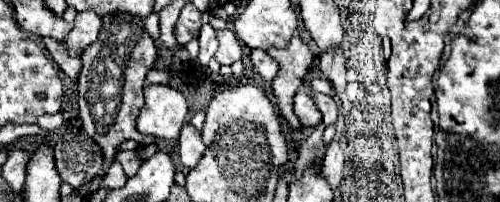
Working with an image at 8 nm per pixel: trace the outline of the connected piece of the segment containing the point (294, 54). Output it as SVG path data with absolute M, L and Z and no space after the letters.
M292 37L288 47L284 47L284 49L274 49L272 47L266 53L274 61L278 61L279 65L278 75L274 78L272 89L274 89L280 113L284 115L284 119L294 129L300 129L300 121L292 111L292 101L294 101L296 89L304 83L304 77L312 69L314 55L312 55L308 45L300 37Z

